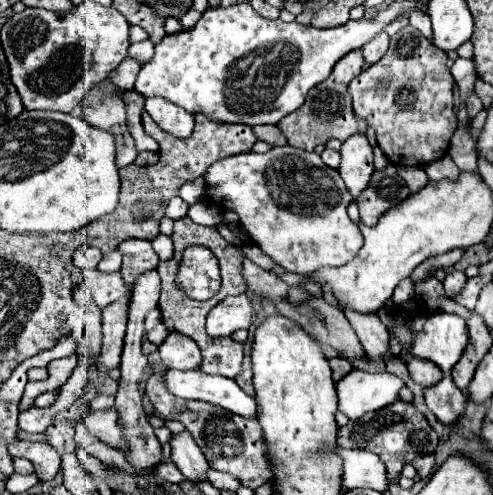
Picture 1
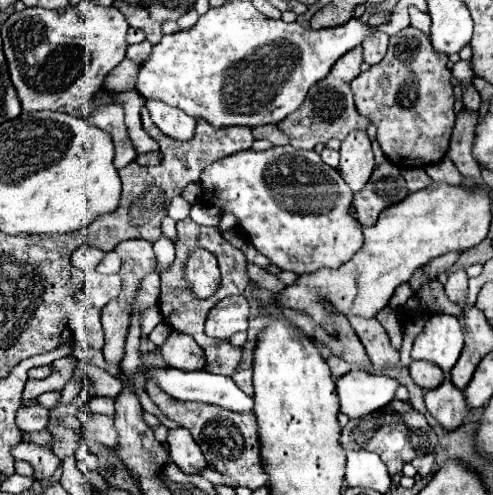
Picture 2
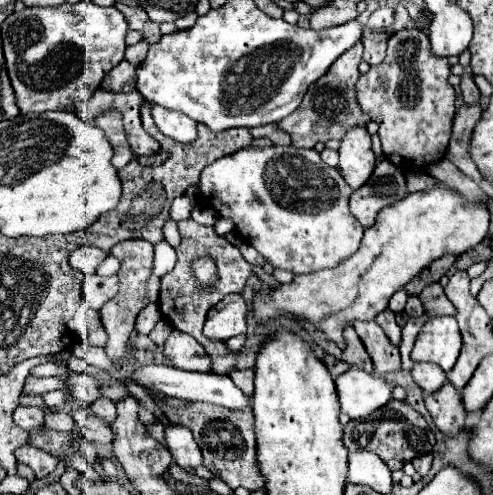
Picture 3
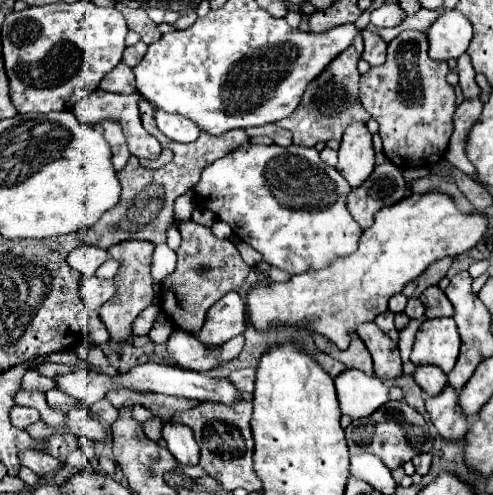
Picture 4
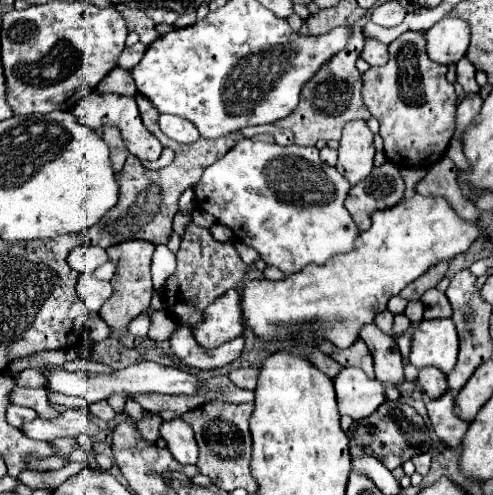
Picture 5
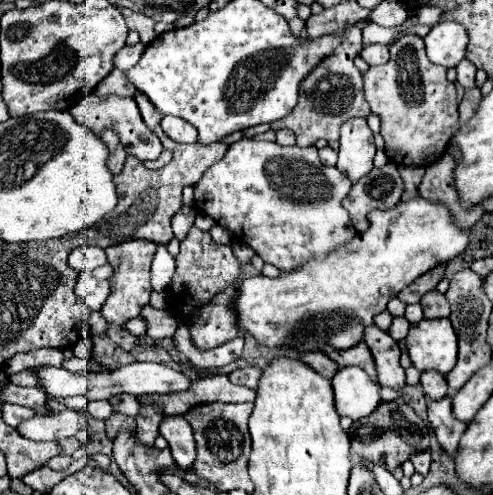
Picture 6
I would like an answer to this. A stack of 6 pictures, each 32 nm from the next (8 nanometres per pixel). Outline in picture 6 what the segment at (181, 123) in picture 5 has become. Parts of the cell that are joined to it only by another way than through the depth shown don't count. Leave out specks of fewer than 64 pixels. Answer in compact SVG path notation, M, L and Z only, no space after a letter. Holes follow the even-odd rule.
M164 116L162 118L162 128L174 142L194 144L196 138L198 138L198 132L196 132L196 128L192 124L188 124L186 120L174 118L174 116Z

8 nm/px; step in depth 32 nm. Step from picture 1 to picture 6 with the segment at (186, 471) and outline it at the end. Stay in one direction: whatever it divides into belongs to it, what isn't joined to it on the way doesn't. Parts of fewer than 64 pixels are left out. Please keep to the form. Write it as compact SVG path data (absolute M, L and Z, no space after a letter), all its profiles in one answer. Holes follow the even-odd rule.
M182 414L174 416L164 416L160 424L160 434L168 440L172 458L180 468L192 466L192 460L196 458L196 446L192 440L192 428L184 420Z

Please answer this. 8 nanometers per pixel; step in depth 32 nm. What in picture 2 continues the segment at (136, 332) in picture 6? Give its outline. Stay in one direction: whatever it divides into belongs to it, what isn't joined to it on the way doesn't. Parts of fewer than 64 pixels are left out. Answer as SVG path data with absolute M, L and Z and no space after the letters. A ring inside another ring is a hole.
M158 306L145 310L141 315L141 331L143 335L149 335L156 325L162 321L162 315Z

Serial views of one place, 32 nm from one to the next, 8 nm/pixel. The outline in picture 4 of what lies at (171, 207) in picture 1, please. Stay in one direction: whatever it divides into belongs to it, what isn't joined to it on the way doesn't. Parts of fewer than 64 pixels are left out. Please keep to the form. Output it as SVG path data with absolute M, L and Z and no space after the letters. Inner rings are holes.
M188 190L186 194L182 194L178 200L176 200L176 218L182 218L182 220L188 220L190 214L194 210L194 194Z

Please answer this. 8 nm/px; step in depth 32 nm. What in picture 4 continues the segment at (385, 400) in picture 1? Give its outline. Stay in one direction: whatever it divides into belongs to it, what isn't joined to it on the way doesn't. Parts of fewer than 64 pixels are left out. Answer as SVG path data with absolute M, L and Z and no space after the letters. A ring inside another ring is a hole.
M346 368L334 378L334 384L340 410L352 420L366 418L388 402L388 386L380 378L366 376L358 368Z

